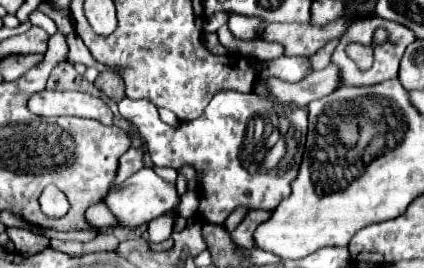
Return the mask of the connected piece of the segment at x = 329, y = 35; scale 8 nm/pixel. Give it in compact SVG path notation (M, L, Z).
M340 18L340 22L332 22L332 26L312 26L310 22L304 24L304 26L300 26L300 24L268 24L266 30L264 30L264 38L262 40L286 44L284 56L312 56L326 42L342 36L348 30L348 26L350 26L350 22L344 22L344 18Z

